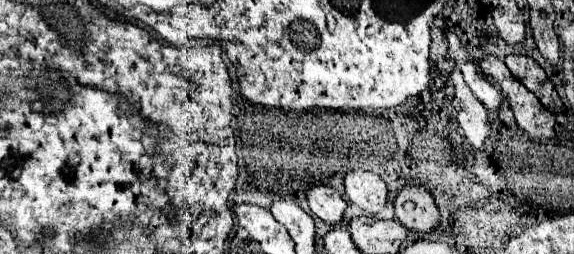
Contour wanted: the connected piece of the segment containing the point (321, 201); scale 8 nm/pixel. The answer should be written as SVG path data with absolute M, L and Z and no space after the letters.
M324 185L312 187L308 191L308 205L310 211L328 225L338 225L346 209L346 201L342 199L342 195L336 189Z

